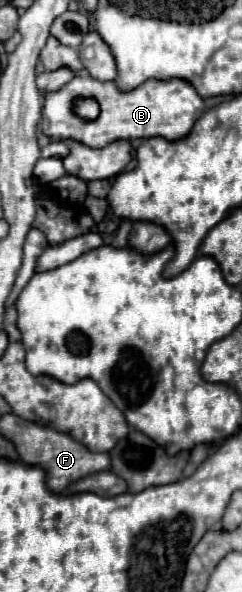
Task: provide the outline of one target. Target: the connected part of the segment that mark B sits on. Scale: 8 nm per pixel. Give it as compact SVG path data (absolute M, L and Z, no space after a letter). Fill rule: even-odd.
M76 75L62 89L46 93L42 105L42 121L40 129L46 137L52 139L74 139L92 149L100 149L108 143L120 139L148 139L148 137L164 137L164 139L182 139L190 133L194 121L204 111L204 99L196 93L196 89L182 79L158 81L150 79L132 91L120 91L114 81L96 81L92 77ZM78 97L92 97L100 105L100 115L96 119L82 119L72 111L72 105Z

